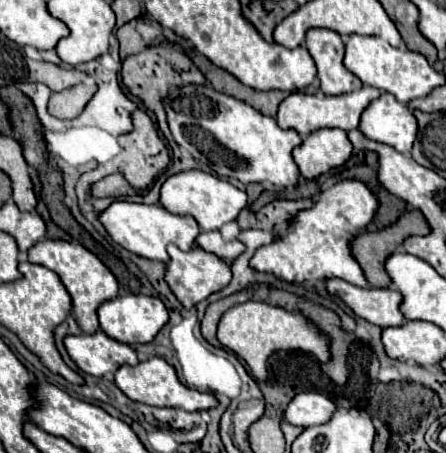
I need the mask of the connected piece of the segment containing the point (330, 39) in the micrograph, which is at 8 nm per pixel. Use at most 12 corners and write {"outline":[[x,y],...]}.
{"outline":[[311,28],[305,48],[317,66],[323,94],[359,90],[343,66],[343,42],[327,28]]}

